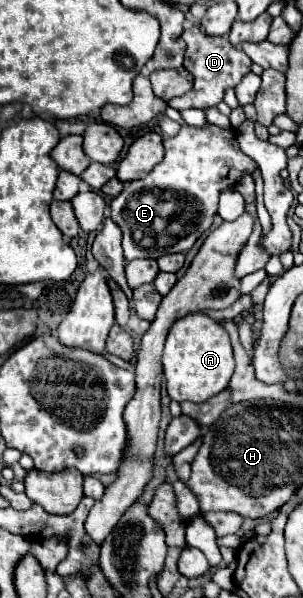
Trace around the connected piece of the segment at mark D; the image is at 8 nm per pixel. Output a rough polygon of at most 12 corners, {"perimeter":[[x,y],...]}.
{"perimeter":[[183,32],[195,82],[169,106],[205,110],[251,72],[227,38]]}

